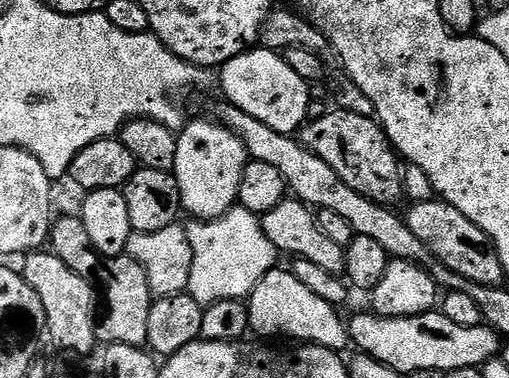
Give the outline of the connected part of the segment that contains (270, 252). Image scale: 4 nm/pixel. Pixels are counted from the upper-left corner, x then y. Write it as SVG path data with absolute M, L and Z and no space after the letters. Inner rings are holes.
M237 206L218 220L196 220L189 223L187 230L190 250L194 250L194 266L190 270L187 293L194 298L194 302L207 306L223 300L244 300L251 296L254 286L258 286L258 282L262 282L262 278L266 278L266 274L277 267L278 253L274 242L266 238L261 217L250 210Z

